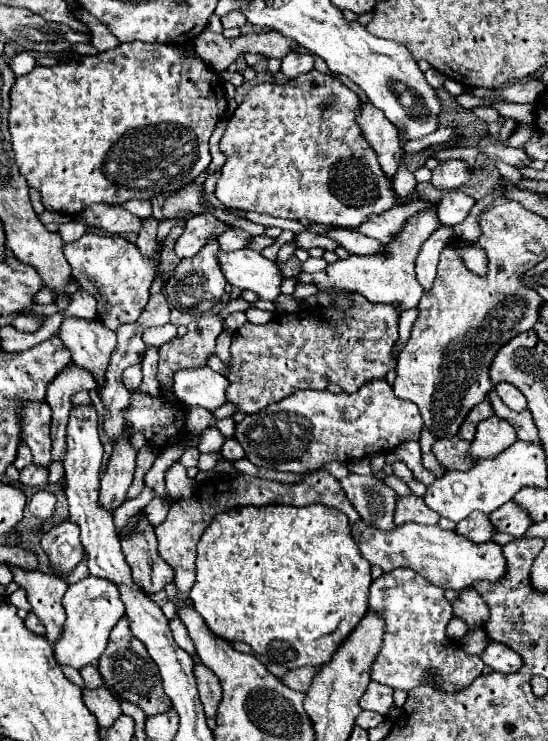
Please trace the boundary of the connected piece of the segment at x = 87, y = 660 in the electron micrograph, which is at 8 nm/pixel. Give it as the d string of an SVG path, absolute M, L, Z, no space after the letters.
M88 576L80 582L68 586L62 604L66 610L66 624L64 624L62 638L54 644L54 656L56 656L58 664L68 664L72 668L82 668L84 664L94 664L102 656L112 628L126 614L124 604L120 600L118 586L110 580Z

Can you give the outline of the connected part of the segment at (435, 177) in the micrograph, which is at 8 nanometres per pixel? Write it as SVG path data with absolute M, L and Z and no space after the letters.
M448 160L432 172L432 186L438 190L456 190L470 180L468 164L464 160Z

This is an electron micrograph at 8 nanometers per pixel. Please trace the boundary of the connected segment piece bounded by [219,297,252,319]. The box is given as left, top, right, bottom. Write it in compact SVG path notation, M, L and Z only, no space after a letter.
M242 297L239 299L231 300L224 308L219 312L222 318L226 319L229 314L236 311L245 312L249 307L251 307L252 303L247 302Z

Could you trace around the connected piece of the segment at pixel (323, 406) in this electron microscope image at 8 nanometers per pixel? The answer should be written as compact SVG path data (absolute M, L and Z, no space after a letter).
M380 378L364 384L354 394L330 394L328 390L296 392L238 422L236 440L256 466L278 472L312 472L332 460L346 462L374 452L390 452L402 442L418 440L422 424L416 404L398 398L388 380Z

